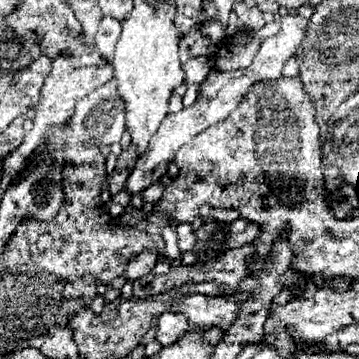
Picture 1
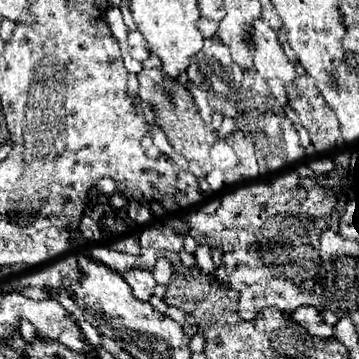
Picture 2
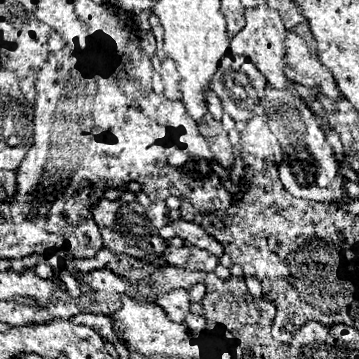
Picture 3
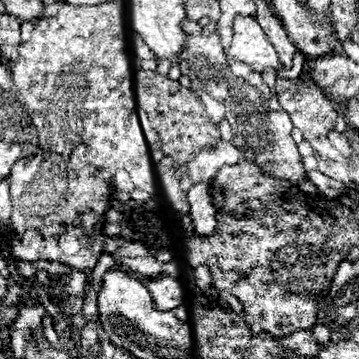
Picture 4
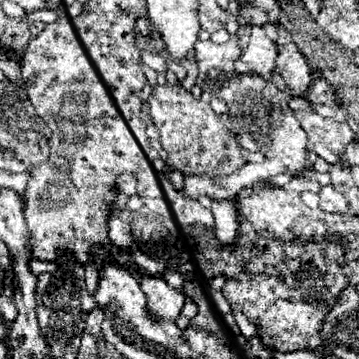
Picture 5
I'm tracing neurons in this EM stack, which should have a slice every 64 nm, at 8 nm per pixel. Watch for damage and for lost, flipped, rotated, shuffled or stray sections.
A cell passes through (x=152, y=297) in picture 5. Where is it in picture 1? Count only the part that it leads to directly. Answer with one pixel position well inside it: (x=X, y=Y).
(x=170, y=326)

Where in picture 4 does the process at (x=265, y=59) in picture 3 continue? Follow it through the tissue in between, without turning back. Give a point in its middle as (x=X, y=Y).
(x=239, y=1)

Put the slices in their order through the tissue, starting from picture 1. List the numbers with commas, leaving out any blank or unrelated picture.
1, 3, 2, 4, 5

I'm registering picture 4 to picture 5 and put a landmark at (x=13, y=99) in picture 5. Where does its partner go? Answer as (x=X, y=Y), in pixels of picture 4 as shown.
(x=5, y=101)

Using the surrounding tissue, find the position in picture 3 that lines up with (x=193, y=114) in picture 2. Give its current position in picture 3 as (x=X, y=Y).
(x=215, y=117)

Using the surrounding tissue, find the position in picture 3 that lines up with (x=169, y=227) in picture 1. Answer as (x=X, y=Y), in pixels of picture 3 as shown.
(x=174, y=204)

